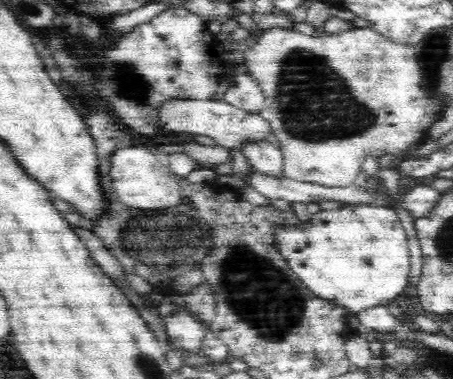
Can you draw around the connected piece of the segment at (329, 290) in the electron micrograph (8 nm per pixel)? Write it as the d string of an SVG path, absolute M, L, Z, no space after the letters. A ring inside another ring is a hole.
M346 204L346 208L340 209L322 209L322 212L312 218L308 224L304 224L304 228L308 230L294 230L294 225L301 227L301 222L299 224L292 224L290 228L292 230L278 230L278 236L276 236L276 247L278 247L278 252L282 253L282 257L286 259L290 268L298 274L298 278L312 290L312 293L316 294L316 297L326 299L327 301L332 301L338 306L345 306L348 308L352 314L364 310L366 308L372 308L378 305L387 305L388 300L392 298L397 298L405 291L406 286L408 286L408 274L410 274L410 251L408 249L408 236L406 235L406 230L402 226L402 222L394 208L387 206L376 206L369 204Z

